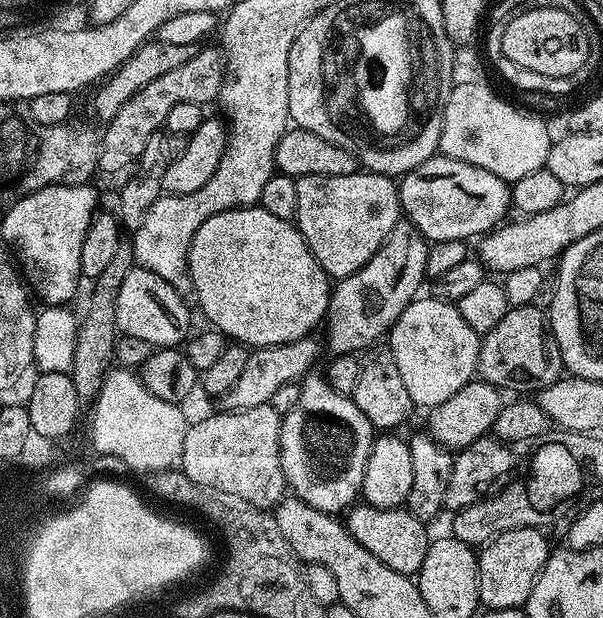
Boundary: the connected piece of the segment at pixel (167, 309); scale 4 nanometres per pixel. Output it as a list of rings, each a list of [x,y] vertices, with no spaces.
[[[131,268],[128,276],[124,276],[124,284],[120,284],[116,304],[115,327],[122,334],[136,336],[136,340],[148,340],[155,348],[174,348],[187,341],[190,330],[191,307],[156,272],[148,272],[141,268]]]

